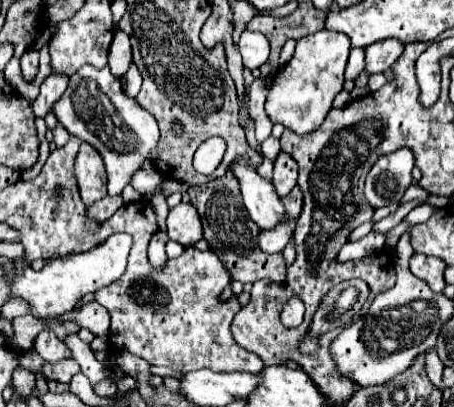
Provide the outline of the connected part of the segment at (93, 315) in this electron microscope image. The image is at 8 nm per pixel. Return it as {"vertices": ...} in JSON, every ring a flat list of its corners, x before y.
{"vertices":[[91,301,89,305,83,305,81,309,75,309,59,319,49,319,47,323,63,323,63,321,75,321,79,327,89,329,95,337,107,337,109,335,109,313,99,303]]}

